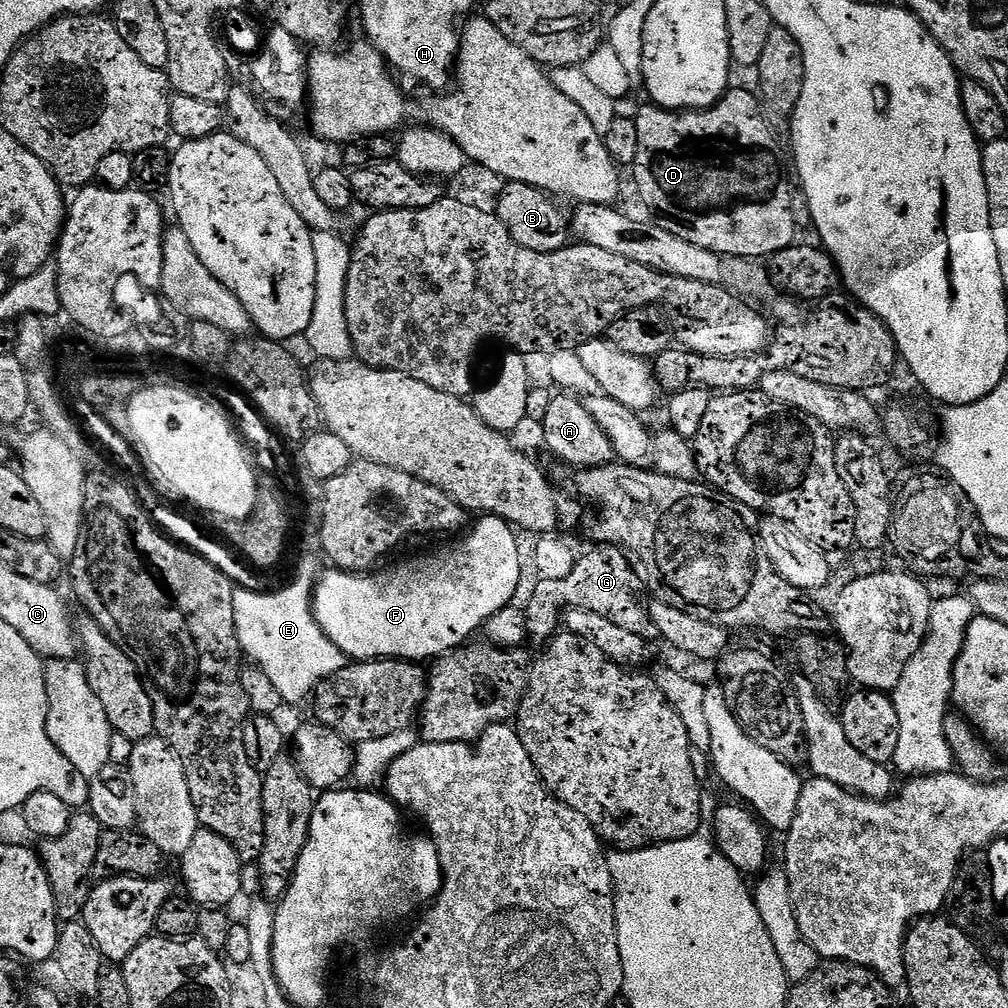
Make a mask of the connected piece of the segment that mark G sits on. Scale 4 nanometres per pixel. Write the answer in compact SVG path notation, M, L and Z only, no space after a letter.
M611 546L593 547L593 552L588 552L579 557L574 566L574 570L566 578L561 580L540 580L537 588L533 590L532 597L528 600L528 606L523 609L525 618L528 622L528 635L532 640L544 640L548 642L557 635L558 629L562 624L562 613L571 608L581 608L582 610L593 611L602 614L616 626L622 626L630 634L640 635L647 642L657 639L658 633L654 622L650 618L648 609L644 602L640 602L640 596L636 593L636 584L638 588L638 577L630 563L629 557L624 549Z

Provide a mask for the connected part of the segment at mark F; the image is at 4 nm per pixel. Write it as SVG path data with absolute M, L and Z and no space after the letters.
M484 516L477 520L480 521L472 529L469 527L463 535L456 538L461 538L461 540L456 540L453 544L448 544L445 548L440 548L437 552L430 553L428 557L416 556L413 560L408 560L405 564L398 565L397 568L388 568L385 572L376 570L371 574L357 574L339 570L325 571L320 579L316 581L316 586L312 593L312 612L316 615L318 626L326 634L326 638L330 638L330 642L334 642L334 646L338 646L338 650L342 650L345 657L351 658L356 662L390 659L407 660L409 662L425 662L424 660L428 660L427 662L432 662L441 656L447 656L449 652L455 652L461 646L467 645L475 637L472 635L476 631L480 632L492 615L498 614L500 610L511 605L516 600L514 599L516 591L520 588L520 544L516 541L517 533L512 525L497 516Z

